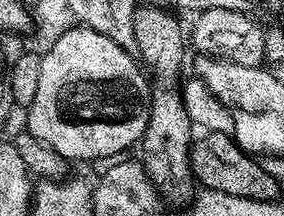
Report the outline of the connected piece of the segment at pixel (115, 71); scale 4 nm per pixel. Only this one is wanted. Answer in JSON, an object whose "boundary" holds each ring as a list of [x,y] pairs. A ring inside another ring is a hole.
{"boundary":[[[71,26],[53,41],[51,47],[42,53],[42,57],[37,94],[26,109],[25,124],[26,131],[31,132],[42,145],[47,145],[68,162],[90,162],[97,158],[126,153],[126,148],[131,148],[134,144],[136,147],[142,141],[145,126],[149,122],[152,85],[140,61],[132,53],[117,46],[113,38],[97,34],[97,30]]]}

